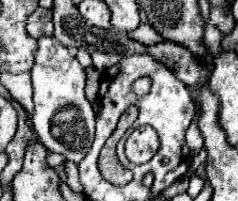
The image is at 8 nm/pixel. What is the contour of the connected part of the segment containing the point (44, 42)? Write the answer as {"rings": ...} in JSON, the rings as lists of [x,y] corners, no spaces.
{"rings":[[[53,36],[38,39],[32,65],[32,85],[34,85],[34,115],[32,125],[40,143],[52,151],[62,153],[68,161],[80,163],[94,139],[94,109],[86,99],[86,71],[62,43]]]}

